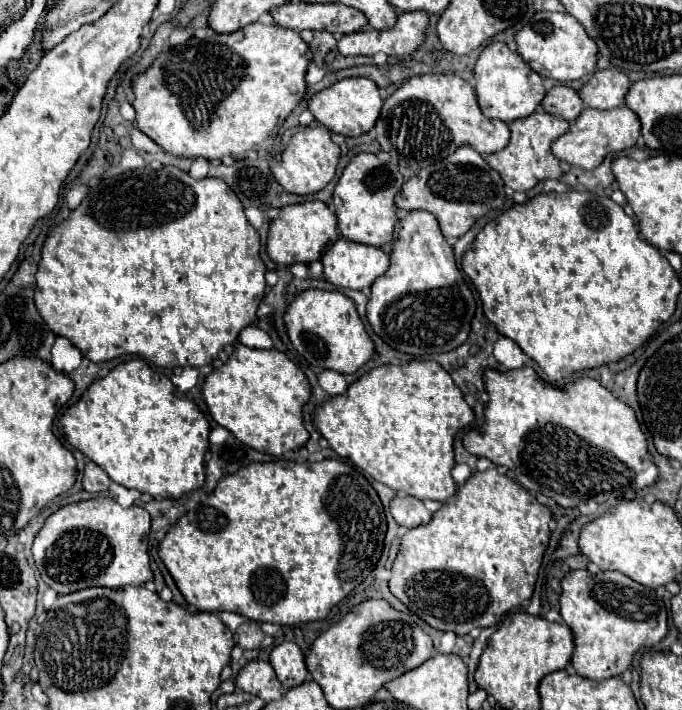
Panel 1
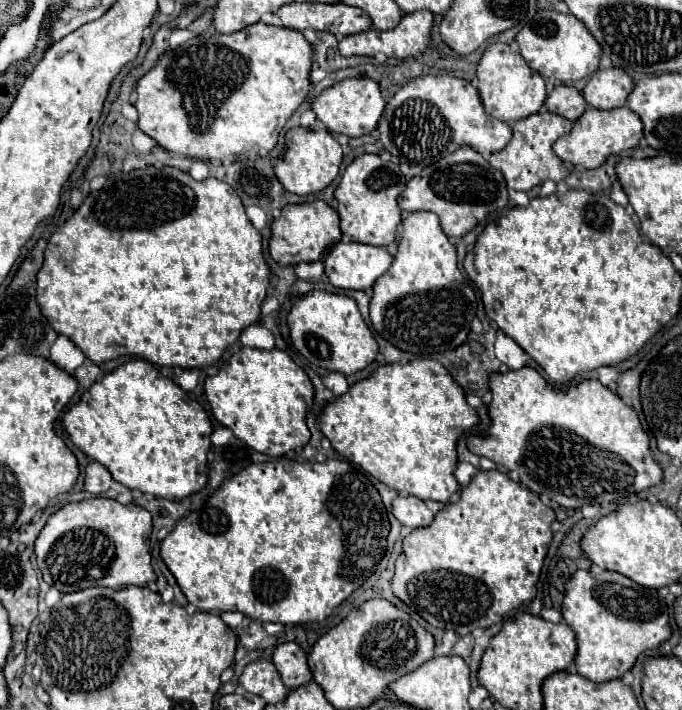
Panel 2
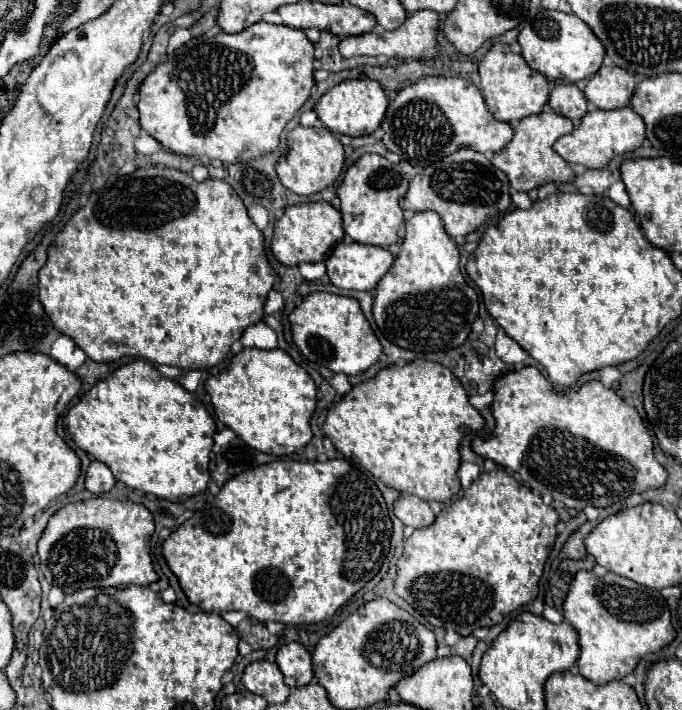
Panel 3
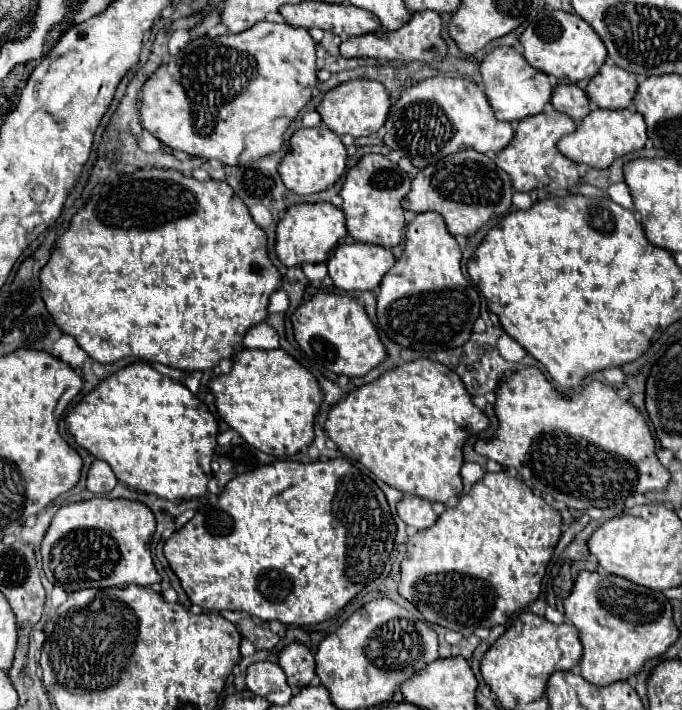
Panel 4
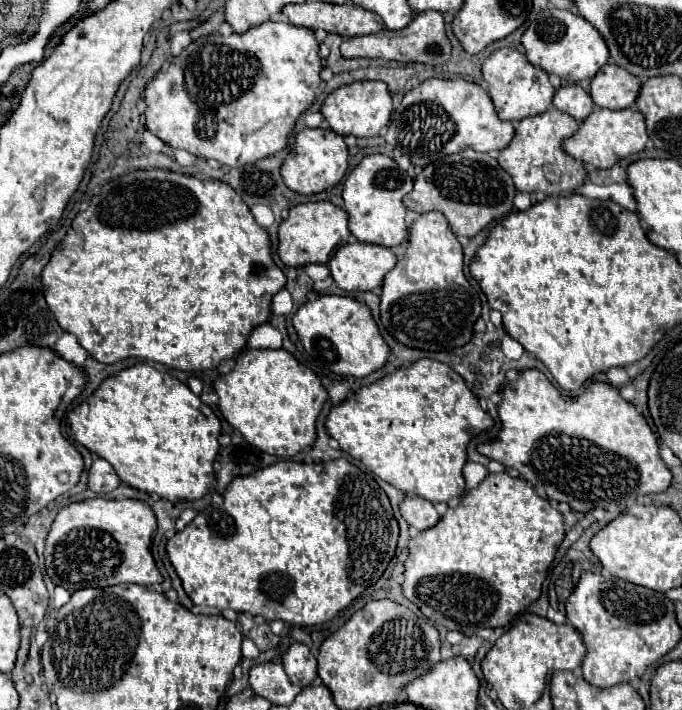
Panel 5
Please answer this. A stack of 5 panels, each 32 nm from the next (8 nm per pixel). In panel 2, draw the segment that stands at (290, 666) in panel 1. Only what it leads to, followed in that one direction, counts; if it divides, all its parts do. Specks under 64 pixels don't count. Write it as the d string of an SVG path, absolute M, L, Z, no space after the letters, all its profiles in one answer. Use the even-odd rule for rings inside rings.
M284 642L284 644L276 646L276 650L272 654L272 662L274 662L284 686L288 686L290 690L312 680L306 652L296 642Z

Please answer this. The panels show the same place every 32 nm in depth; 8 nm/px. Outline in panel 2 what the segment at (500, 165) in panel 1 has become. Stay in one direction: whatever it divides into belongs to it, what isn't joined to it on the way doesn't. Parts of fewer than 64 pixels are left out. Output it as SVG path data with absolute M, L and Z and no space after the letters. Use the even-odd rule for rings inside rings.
M540 108L536 114L522 118L512 126L512 140L508 142L508 146L504 150L494 152L488 158L488 162L492 168L496 168L504 174L504 180L506 180L508 188L512 188L512 190L528 192L534 186L542 184L544 180L560 182L568 176L568 170L564 168L560 158L552 152L552 144L560 138L560 134L568 132L570 128L572 128L570 120L564 120L552 112L546 112L546 108Z

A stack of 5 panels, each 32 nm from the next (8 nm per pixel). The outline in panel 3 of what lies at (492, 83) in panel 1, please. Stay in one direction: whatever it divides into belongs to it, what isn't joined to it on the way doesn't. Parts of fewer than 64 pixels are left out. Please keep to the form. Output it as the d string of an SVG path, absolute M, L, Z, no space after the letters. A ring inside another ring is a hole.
M494 44L478 64L480 88L488 110L496 120L502 122L518 122L526 116L538 114L548 102L548 80L540 76L532 68L528 68L526 60L520 54L514 54L506 44Z

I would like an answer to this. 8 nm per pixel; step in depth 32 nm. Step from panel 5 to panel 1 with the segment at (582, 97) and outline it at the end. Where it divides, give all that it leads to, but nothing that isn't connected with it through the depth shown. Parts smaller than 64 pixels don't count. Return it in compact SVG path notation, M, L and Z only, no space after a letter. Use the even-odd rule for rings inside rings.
M558 84L546 92L544 100L540 102L540 108L546 110L548 114L560 116L572 124L578 118L578 114L584 110L584 102L580 100L580 96L574 88Z

